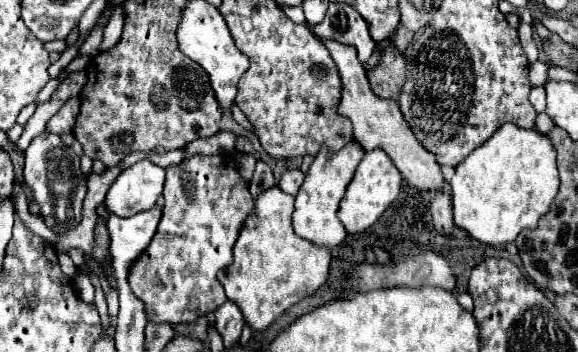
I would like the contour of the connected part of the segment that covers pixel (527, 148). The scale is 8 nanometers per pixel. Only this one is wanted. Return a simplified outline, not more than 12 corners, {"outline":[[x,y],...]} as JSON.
{"outline":[[508,122],[456,166],[454,224],[490,246],[550,210],[552,140]]}

